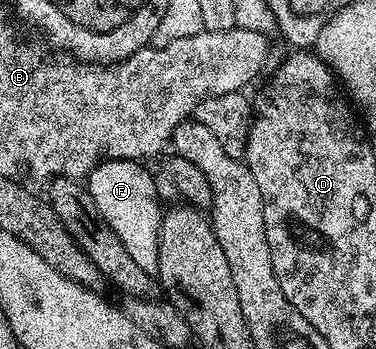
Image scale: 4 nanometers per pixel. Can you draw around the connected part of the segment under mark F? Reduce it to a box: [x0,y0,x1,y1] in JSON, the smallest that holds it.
[86,160,162,275]

